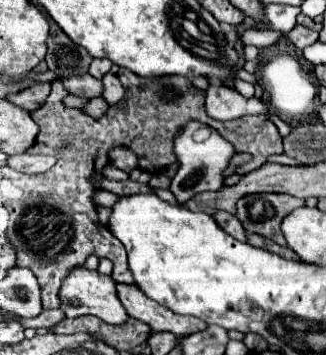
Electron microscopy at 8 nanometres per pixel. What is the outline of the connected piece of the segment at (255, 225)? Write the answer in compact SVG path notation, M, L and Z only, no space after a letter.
M279 193L247 195L237 203L237 219L241 221L247 233L257 233L279 245L287 245L281 233L281 221L285 215L303 205L305 205L303 199L291 195Z

